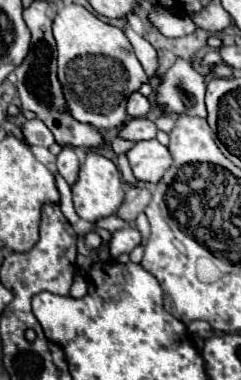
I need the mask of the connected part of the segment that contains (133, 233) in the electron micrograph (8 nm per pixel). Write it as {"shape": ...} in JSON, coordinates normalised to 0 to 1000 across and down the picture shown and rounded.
{"shape":[[[510,600],[510,605],[485,605],[461,616],[461,684],[485,684],[494,668],[510,663],[544,663],[560,647],[585,642],[585,616],[568,600]]]}

